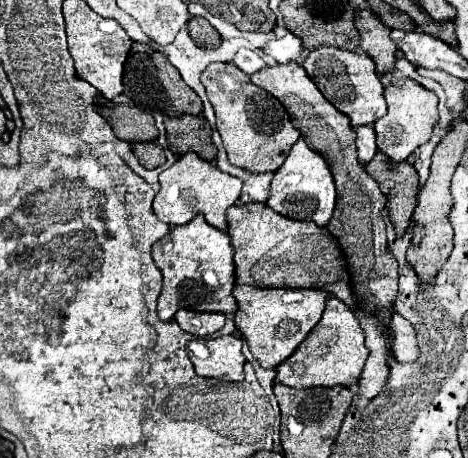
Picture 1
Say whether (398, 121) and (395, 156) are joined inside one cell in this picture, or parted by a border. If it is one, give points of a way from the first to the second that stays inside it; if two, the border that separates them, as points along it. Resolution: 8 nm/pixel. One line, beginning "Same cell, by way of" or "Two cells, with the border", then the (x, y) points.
Same cell, by way of (396, 127), (405, 146)

